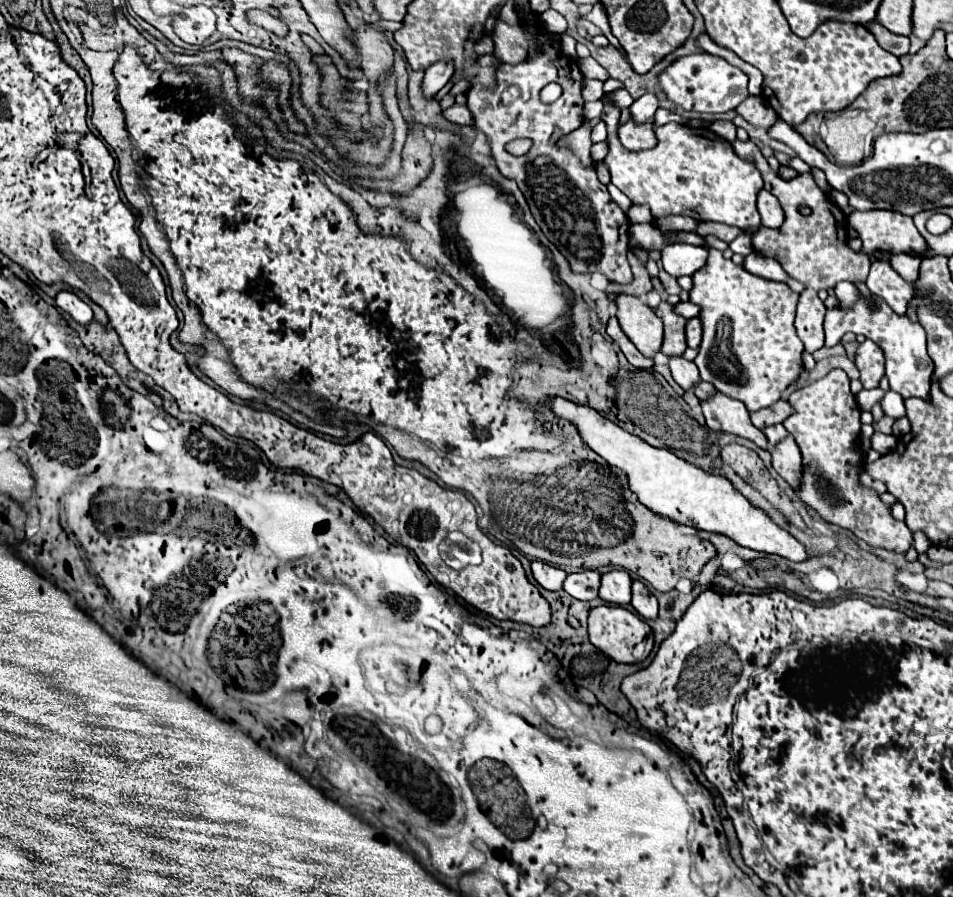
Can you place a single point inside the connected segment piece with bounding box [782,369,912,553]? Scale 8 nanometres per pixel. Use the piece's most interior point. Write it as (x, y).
(826, 426)

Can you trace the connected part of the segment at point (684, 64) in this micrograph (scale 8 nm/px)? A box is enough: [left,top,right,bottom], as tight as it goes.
[660,53,748,113]

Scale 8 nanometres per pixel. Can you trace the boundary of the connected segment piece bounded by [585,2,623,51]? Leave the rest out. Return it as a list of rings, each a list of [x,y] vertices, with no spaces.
[[[600,2],[593,6],[592,11],[587,14],[585,18],[602,30],[603,34],[607,37],[609,43],[612,46],[623,51],[619,41],[612,35],[612,32],[610,31],[608,17],[606,15],[606,12],[604,11],[603,5]]]

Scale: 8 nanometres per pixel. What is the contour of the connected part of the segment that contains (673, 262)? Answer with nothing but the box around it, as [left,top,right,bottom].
[662,243,708,277]

